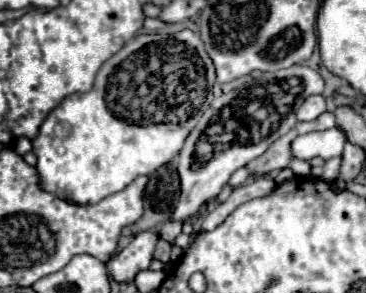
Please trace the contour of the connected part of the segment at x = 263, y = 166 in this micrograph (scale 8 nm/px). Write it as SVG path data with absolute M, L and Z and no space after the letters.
M291 129L289 133L285 133L283 137L279 137L275 143L269 145L269 149L259 157L253 159L251 163L247 163L247 169L251 173L251 177L259 177L259 175L267 175L275 169L285 169L289 165L289 145L291 141L297 137L297 131Z

